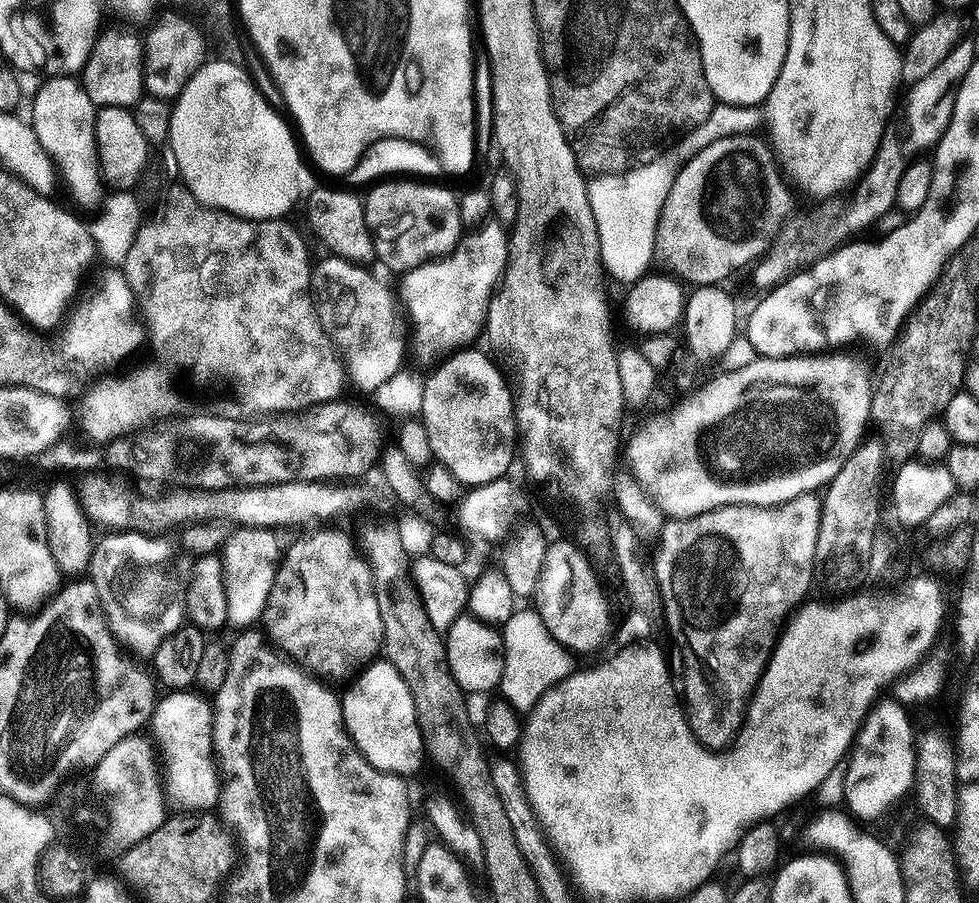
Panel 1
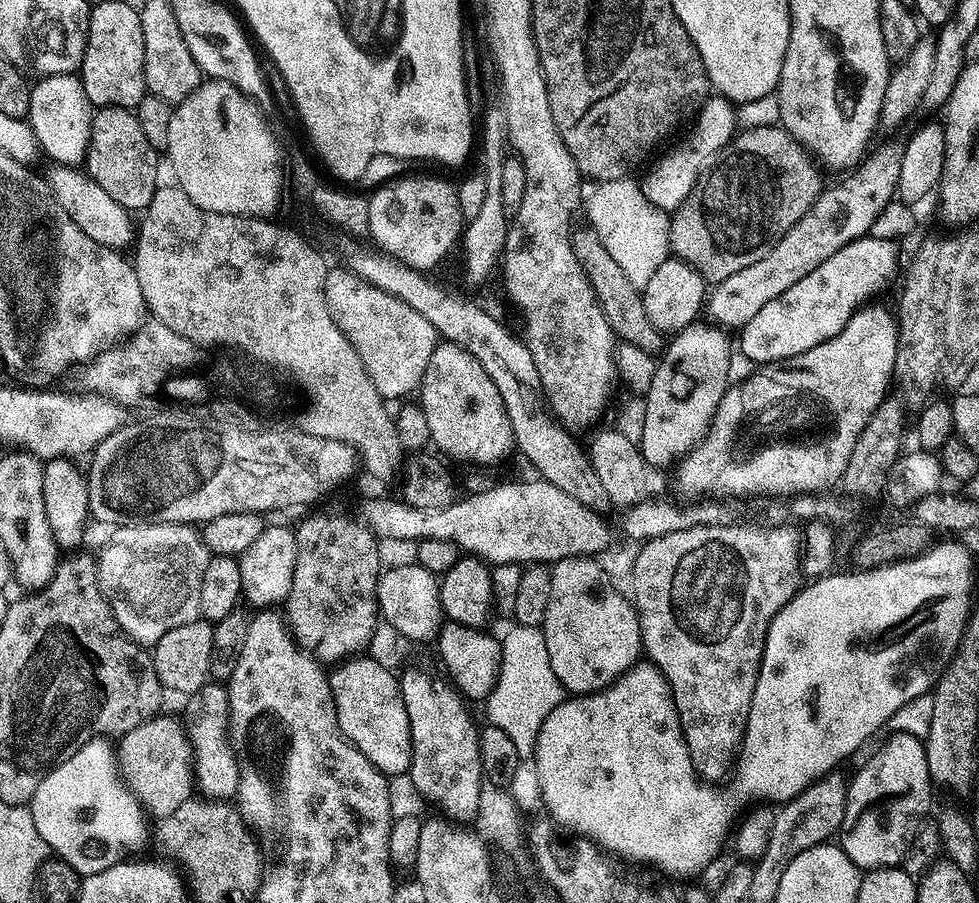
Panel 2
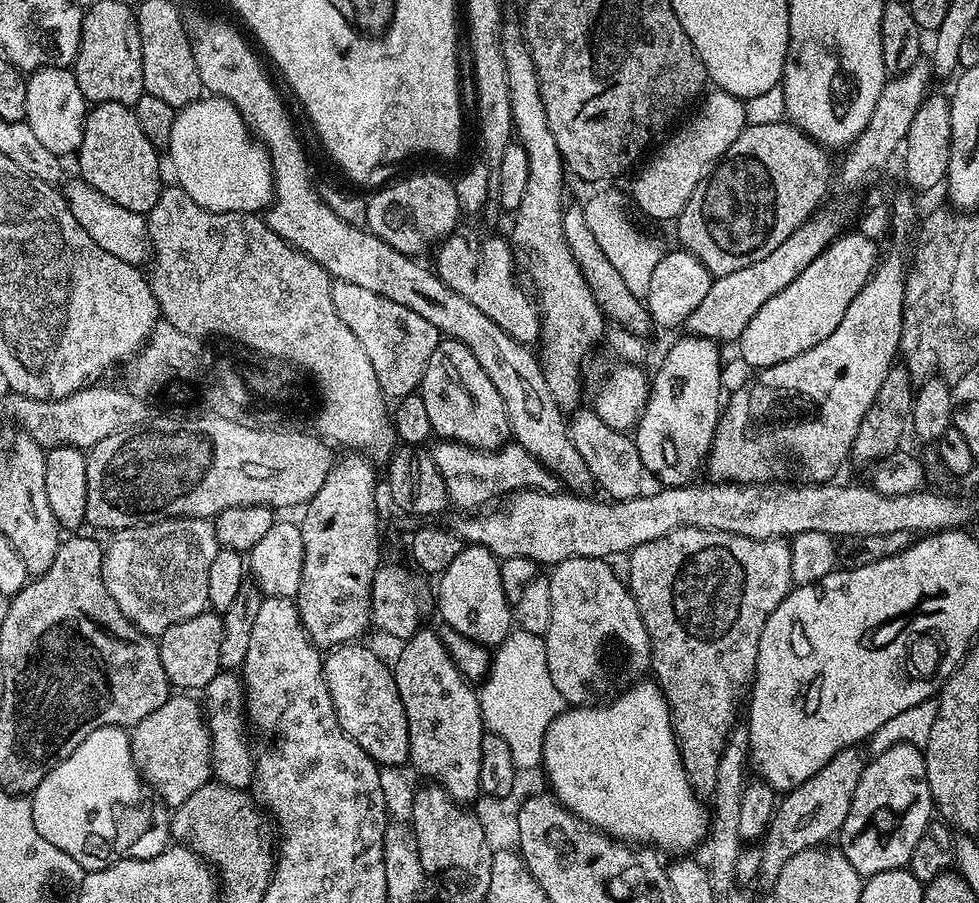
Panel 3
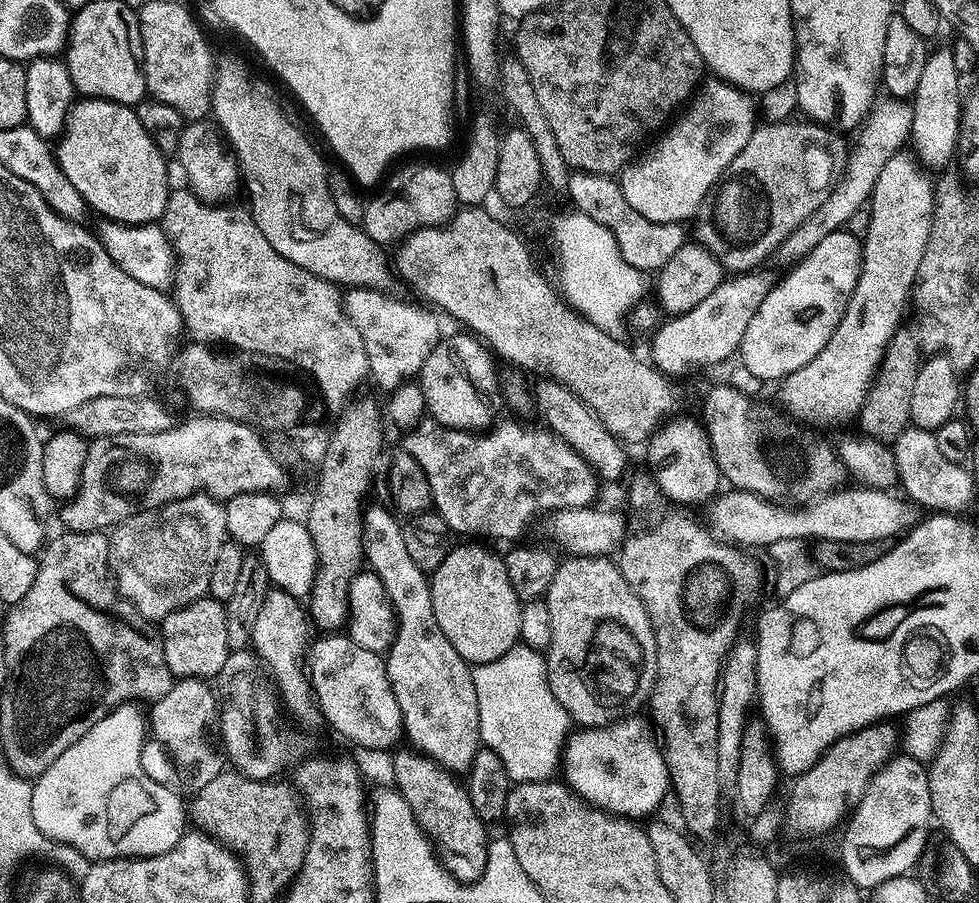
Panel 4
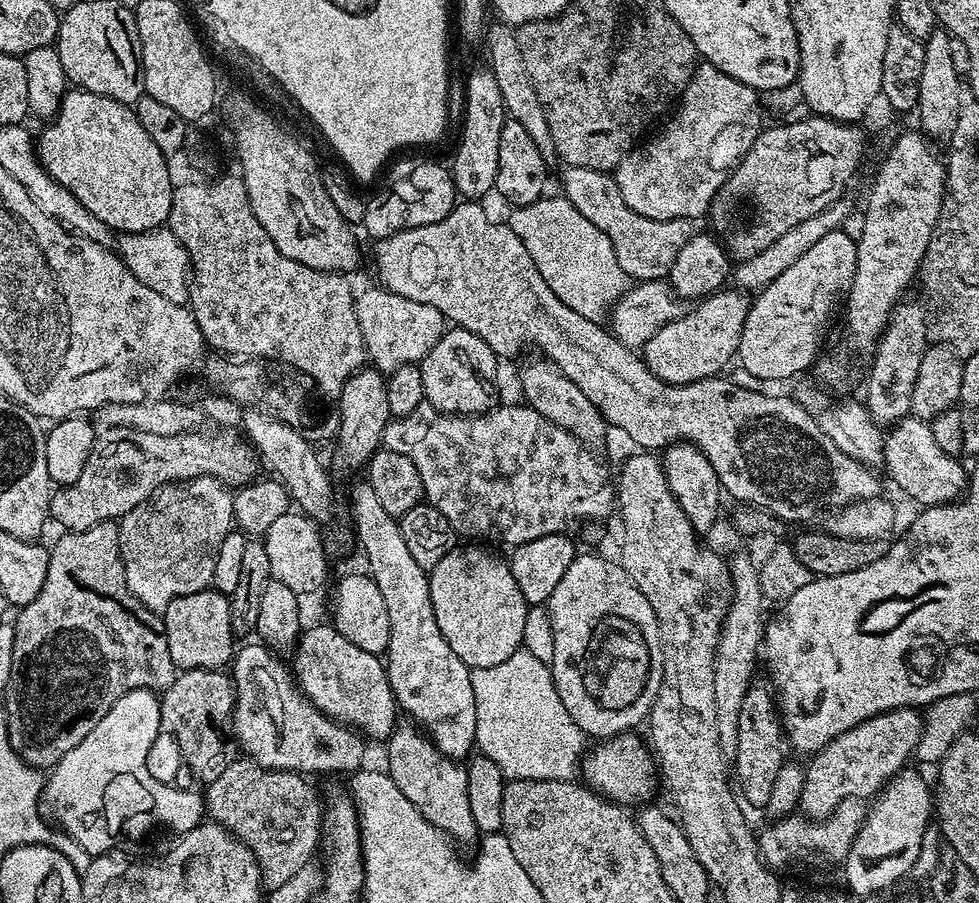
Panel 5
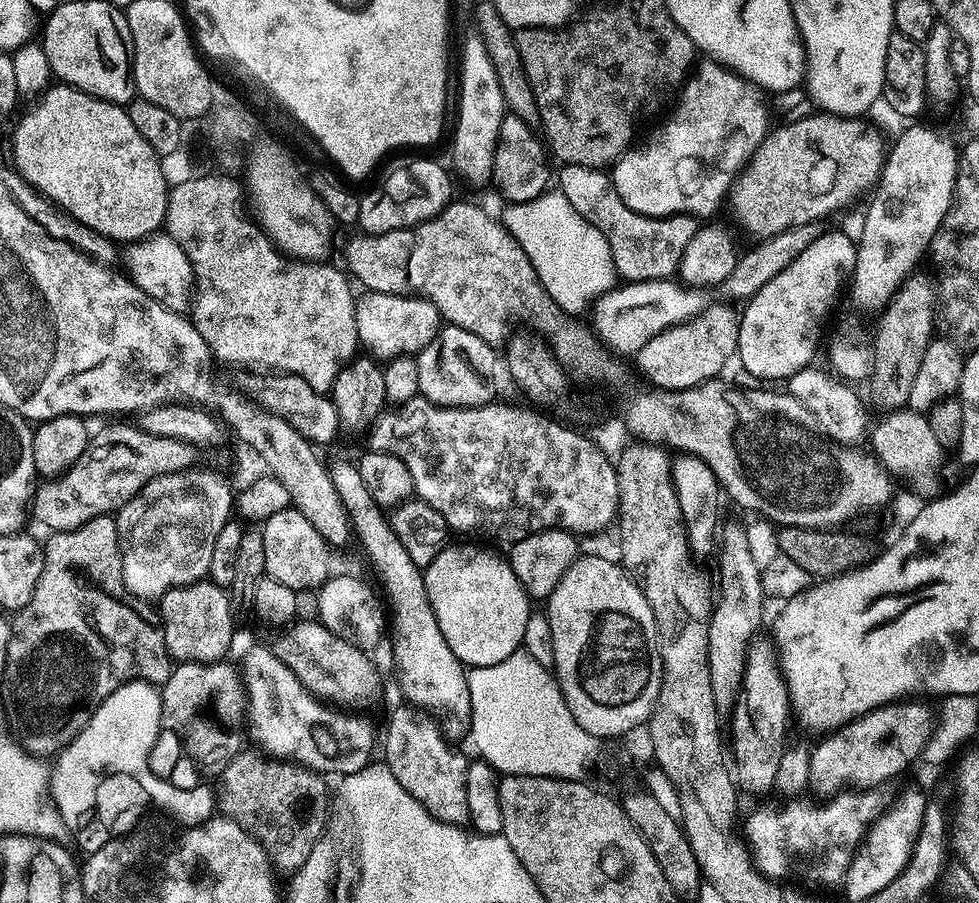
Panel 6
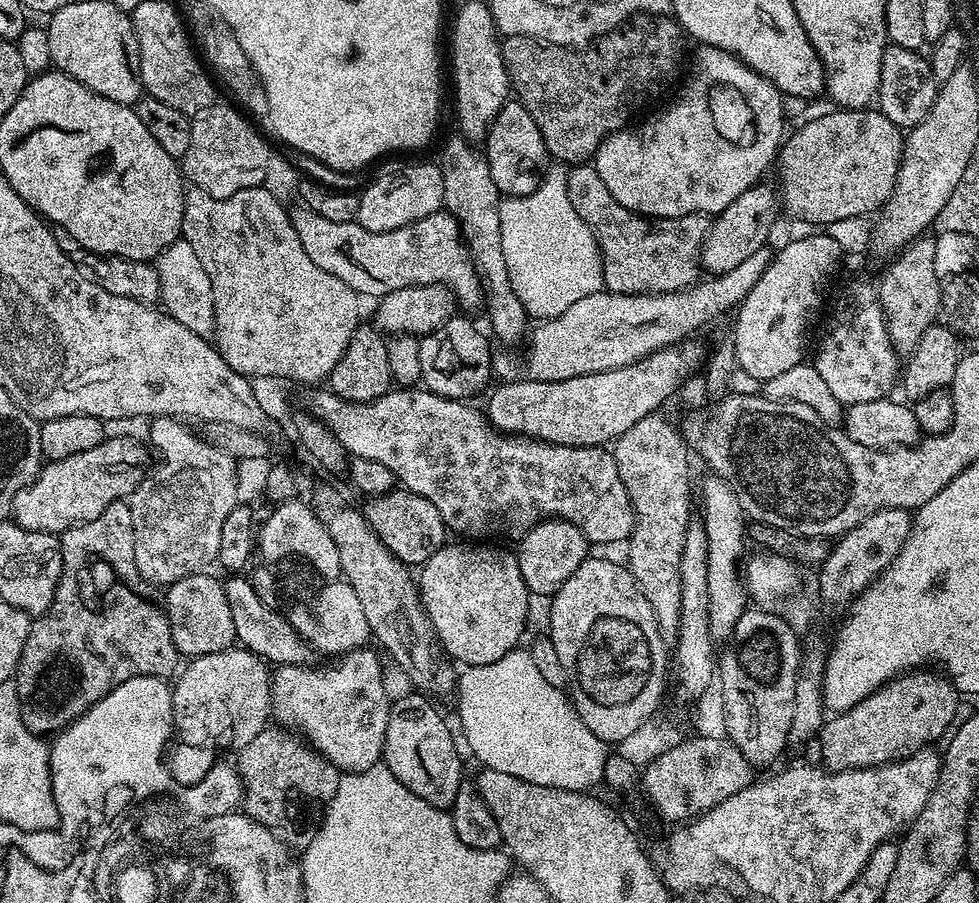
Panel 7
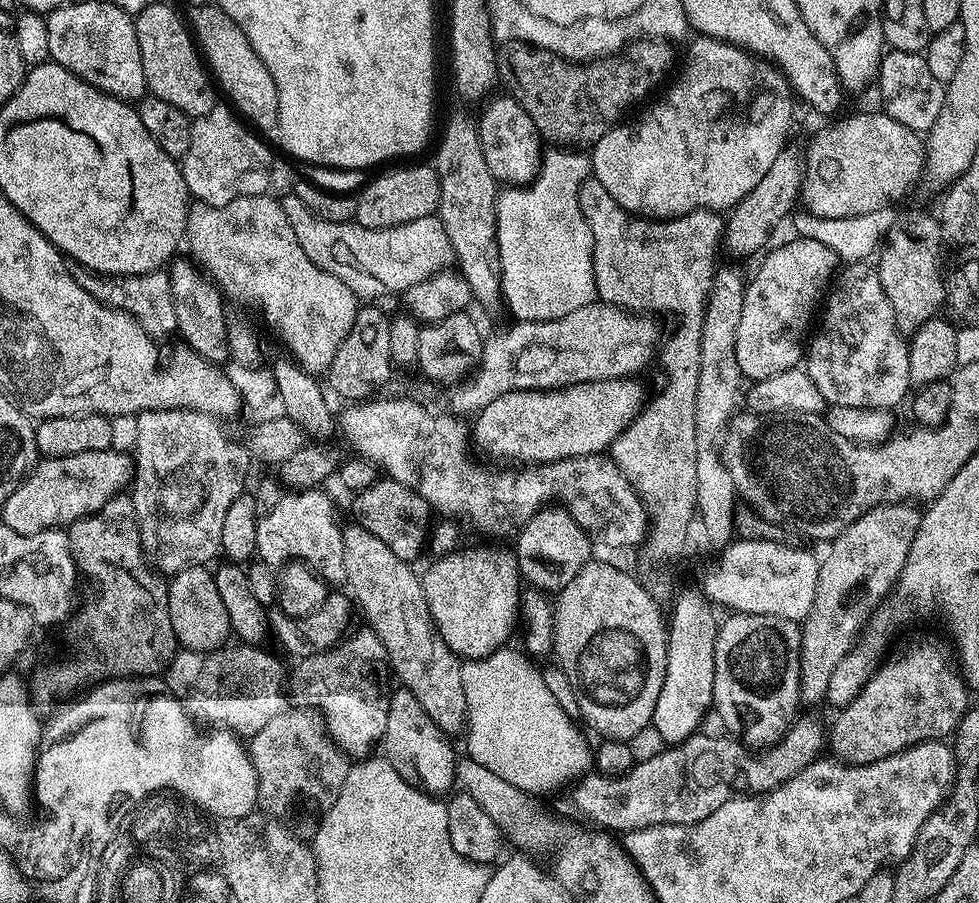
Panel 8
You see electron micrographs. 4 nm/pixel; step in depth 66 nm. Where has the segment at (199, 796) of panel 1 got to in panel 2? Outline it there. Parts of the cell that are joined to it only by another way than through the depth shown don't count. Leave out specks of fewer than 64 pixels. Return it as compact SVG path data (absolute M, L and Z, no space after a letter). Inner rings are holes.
M209 682L187 697L188 713L182 716L194 757L194 784L209 800L231 801L238 788L238 762L228 741L228 690L223 683Z

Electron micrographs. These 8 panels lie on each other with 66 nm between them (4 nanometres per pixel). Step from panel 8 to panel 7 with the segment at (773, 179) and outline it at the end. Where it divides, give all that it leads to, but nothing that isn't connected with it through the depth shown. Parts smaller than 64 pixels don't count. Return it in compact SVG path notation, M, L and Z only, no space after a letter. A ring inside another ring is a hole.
M761 182L744 191L726 206L726 210L715 215L701 248L701 267L711 275L734 270L743 259L750 258L755 250L767 245L777 212L780 212L780 199L773 185L771 187L767 182Z

